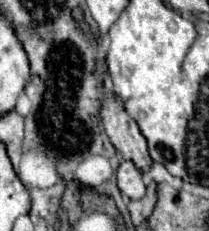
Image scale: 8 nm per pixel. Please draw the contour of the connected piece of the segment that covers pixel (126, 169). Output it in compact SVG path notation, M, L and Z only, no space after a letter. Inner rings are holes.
M122 161L116 175L118 175L118 187L126 197L130 197L130 199L142 199L144 197L146 185L142 181L140 169L136 169L136 165L132 161Z

